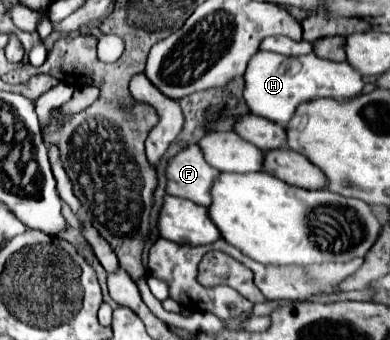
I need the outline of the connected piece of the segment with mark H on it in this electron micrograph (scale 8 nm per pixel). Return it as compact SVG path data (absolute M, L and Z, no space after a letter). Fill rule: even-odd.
M258 52L250 60L244 74L244 100L250 112L268 118L280 126L286 126L294 116L298 104L314 100L314 98L334 98L334 100L350 100L358 96L364 88L362 76L348 62L330 62L322 60L316 54L306 54L298 58L282 56L276 52Z

